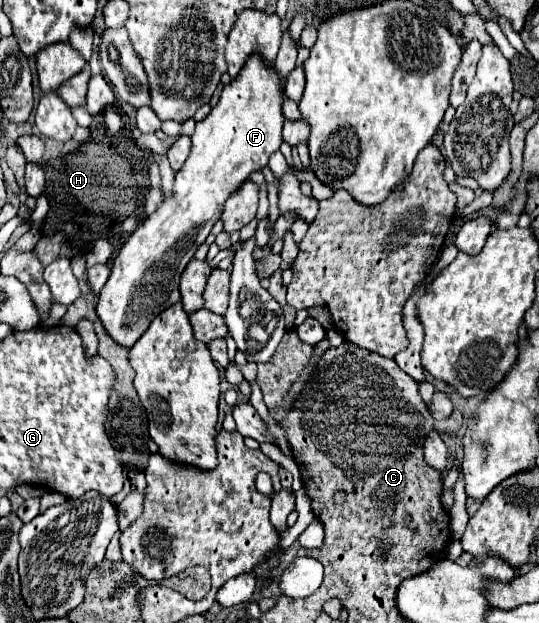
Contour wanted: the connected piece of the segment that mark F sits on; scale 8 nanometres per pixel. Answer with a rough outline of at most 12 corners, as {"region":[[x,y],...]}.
{"region":[[256,55],[196,123],[172,195],[128,237],[96,313],[132,347],[180,301],[226,199],[282,143]]}

